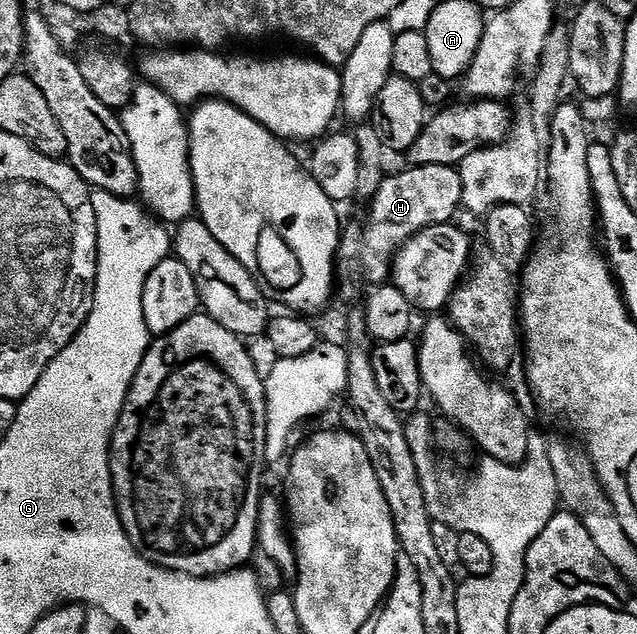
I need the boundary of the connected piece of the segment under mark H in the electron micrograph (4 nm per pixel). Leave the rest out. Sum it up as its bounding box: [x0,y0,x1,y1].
[335,164,463,302]

